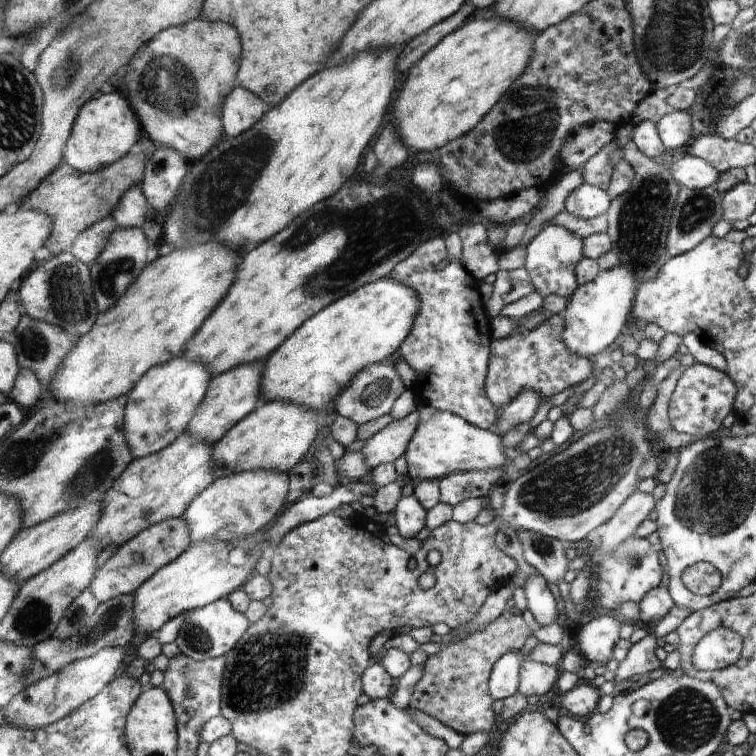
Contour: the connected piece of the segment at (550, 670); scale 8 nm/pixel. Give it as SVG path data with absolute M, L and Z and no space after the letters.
M527 658L520 662L520 680L518 691L524 696L544 695L556 684L558 668L540 664Z

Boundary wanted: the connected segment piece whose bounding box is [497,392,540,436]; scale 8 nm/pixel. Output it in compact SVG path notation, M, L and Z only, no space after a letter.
M536 392L520 394L510 405L506 405L501 409L497 433L502 436L510 432L510 428L530 422L532 416L536 414L538 406L540 406L540 394L536 394Z

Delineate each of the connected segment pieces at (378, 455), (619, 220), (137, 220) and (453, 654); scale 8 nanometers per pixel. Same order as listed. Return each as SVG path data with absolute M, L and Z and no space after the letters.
M418 411L410 412L402 420L392 420L381 432L376 432L372 438L366 440L362 446L364 460L368 462L370 470L383 464L394 463L407 452L411 438L419 426Z
M632 138L623 148L624 160L634 169L635 175L628 192L611 200L606 213L609 223L607 233L611 240L611 250L618 256L619 264L628 268L636 284L640 284L652 280L669 259L667 236L681 186L672 178L671 169L644 156Z
M138 184L123 194L118 208L111 216L118 228L141 228L149 208L142 186Z
M504 610L496 620L466 638L452 642L430 655L424 663L422 678L416 682L409 707L434 716L462 736L474 732L490 732L494 726L494 702L490 696L488 678L498 658L508 652L519 652L532 630L520 614Z

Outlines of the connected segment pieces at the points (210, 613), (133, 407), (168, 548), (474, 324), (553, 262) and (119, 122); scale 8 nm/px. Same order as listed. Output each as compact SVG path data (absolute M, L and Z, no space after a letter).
M222 597L218 601L211 602L210 605L186 613L184 624L180 626L180 634L175 642L180 653L187 657L195 661L208 660L230 652L240 642L240 638L244 636L250 625L247 615L237 611L231 602L228 602L227 597Z
M184 352L166 364L155 366L127 394L127 443L134 458L144 458L166 449L187 431L206 396L211 373Z
M183 516L169 518L159 525L149 526L138 536L131 538L126 545L115 549L115 553L101 567L98 567L90 592L100 603L110 601L111 598L134 594L139 586L146 584L160 569L174 562L190 546L191 525Z
M441 237L432 238L424 242L415 252L403 261L400 261L391 274L387 277L396 282L404 283L404 286L412 287L412 290L419 294L419 314L407 340L400 345L397 351L415 372L416 383L413 384L415 394L421 402L435 406L436 410L448 410L452 414L459 415L466 422L474 426L490 430L496 412L494 405L485 391L485 380L488 370L488 356L490 356L490 342L478 326L488 326L486 312L482 308L480 296L481 281L468 271L461 262L450 262L445 246L445 239Z
M546 224L543 229L525 246L526 258L524 267L530 276L530 282L542 296L556 294L569 299L578 291L579 281L575 270L586 256L583 246L586 243L572 231L564 230L558 224Z
M118 88L112 93L102 94L100 98L91 98L88 106L80 111L80 122L76 122L76 130L66 146L66 162L70 162L78 172L97 173L114 164L119 158L126 157L132 144L140 136L140 126L122 96L118 96Z

